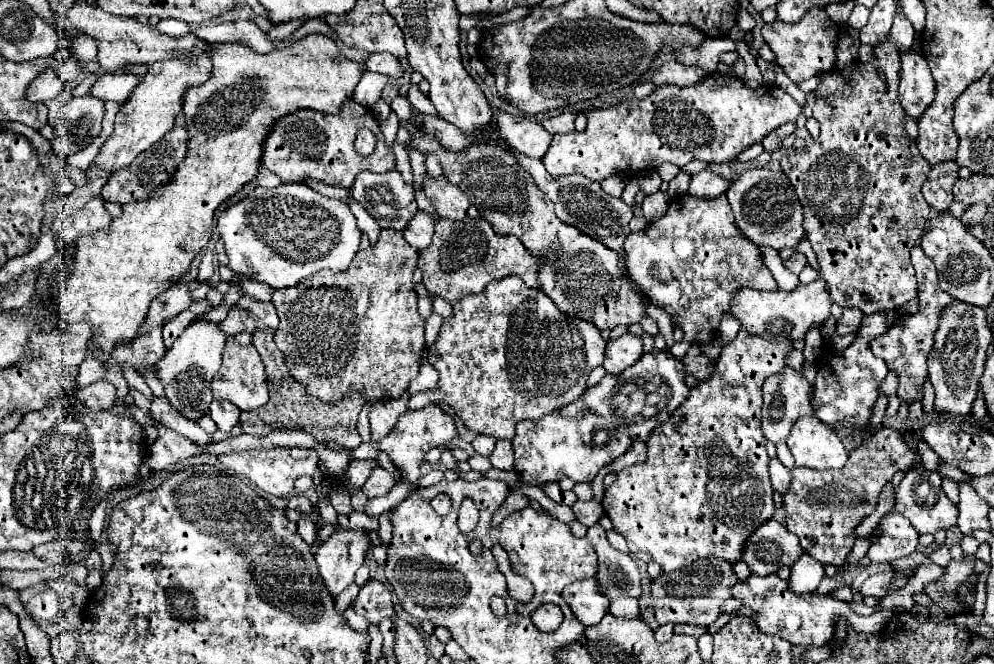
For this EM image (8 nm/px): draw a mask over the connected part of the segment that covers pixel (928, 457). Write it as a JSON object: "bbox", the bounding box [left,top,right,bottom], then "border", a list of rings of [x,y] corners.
{"bbox":[917,440,943,471],"border":[[[919,440],[917,450],[919,450],[919,456],[921,457],[926,469],[936,471],[937,466],[941,466],[941,462],[943,462],[943,460],[941,460],[941,458],[933,452],[933,450],[923,442],[923,440]]]}

